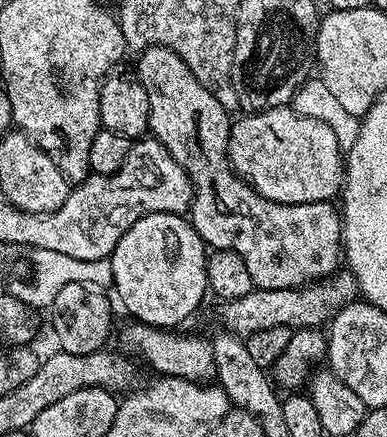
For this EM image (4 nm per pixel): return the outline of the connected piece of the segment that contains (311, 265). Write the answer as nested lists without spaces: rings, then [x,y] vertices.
[[[148,44],[138,56],[134,75],[145,94],[149,94],[150,135],[159,140],[163,149],[187,171],[193,189],[189,219],[208,249],[220,248],[241,254],[249,269],[249,278],[253,278],[256,288],[306,288],[308,284],[318,284],[340,271],[341,261],[345,256],[340,209],[325,200],[282,204],[265,199],[242,176],[236,174],[231,166],[231,160],[227,156],[227,143],[233,120],[221,106],[221,102],[217,102],[217,98],[213,98],[213,94],[209,94],[209,90],[205,90],[205,86],[201,86],[197,78],[193,78],[189,66],[185,66],[185,62],[181,62],[181,58],[173,54],[173,50],[160,44]]]

